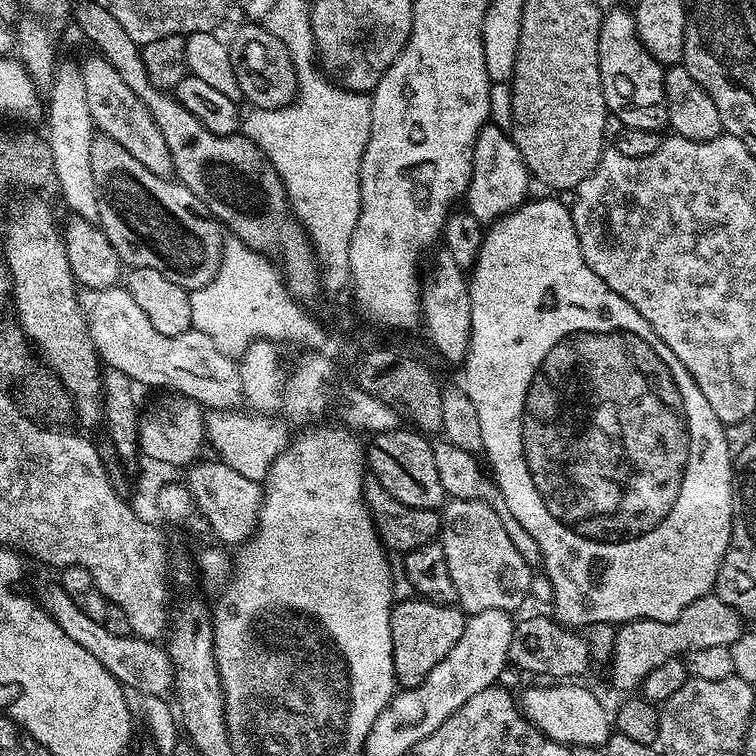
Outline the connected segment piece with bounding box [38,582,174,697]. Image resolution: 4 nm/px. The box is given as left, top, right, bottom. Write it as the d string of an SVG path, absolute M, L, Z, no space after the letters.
M58 582L46 585L38 595L38 600L51 614L52 620L58 622L58 626L62 626L62 630L66 630L66 634L70 634L70 638L82 646L82 650L90 650L90 654L94 654L94 658L98 658L98 662L102 662L108 673L124 687L133 687L143 694L161 697L167 693L167 688L169 691L173 687L174 673L167 647L136 635L115 637L110 634L104 622L94 622L94 618L82 614L82 610L74 606L74 598L70 598L70 594L66 594Z

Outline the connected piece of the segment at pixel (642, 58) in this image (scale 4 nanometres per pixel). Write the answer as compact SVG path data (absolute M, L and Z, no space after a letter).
M612 8L603 13L598 34L598 66L602 78L602 90L608 103L608 111L613 117L620 119L619 123L626 128L660 132L668 124L667 98L664 89L665 65L660 64L642 46L636 29L636 17L624 8Z

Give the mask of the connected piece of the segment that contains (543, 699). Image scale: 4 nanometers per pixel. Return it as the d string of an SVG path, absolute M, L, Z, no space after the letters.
M566 682L564 686L536 686L520 696L521 711L544 736L569 746L603 747L612 734L612 718L590 690Z

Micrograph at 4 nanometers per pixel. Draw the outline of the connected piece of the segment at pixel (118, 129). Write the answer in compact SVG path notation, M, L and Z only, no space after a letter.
M93 54L80 64L82 83L86 88L87 105L93 116L95 127L105 132L111 143L122 146L131 156L138 158L146 170L165 178L173 175L170 147L166 144L162 130L159 129L150 110L139 100L138 95L122 82L122 77L114 66L101 54Z

